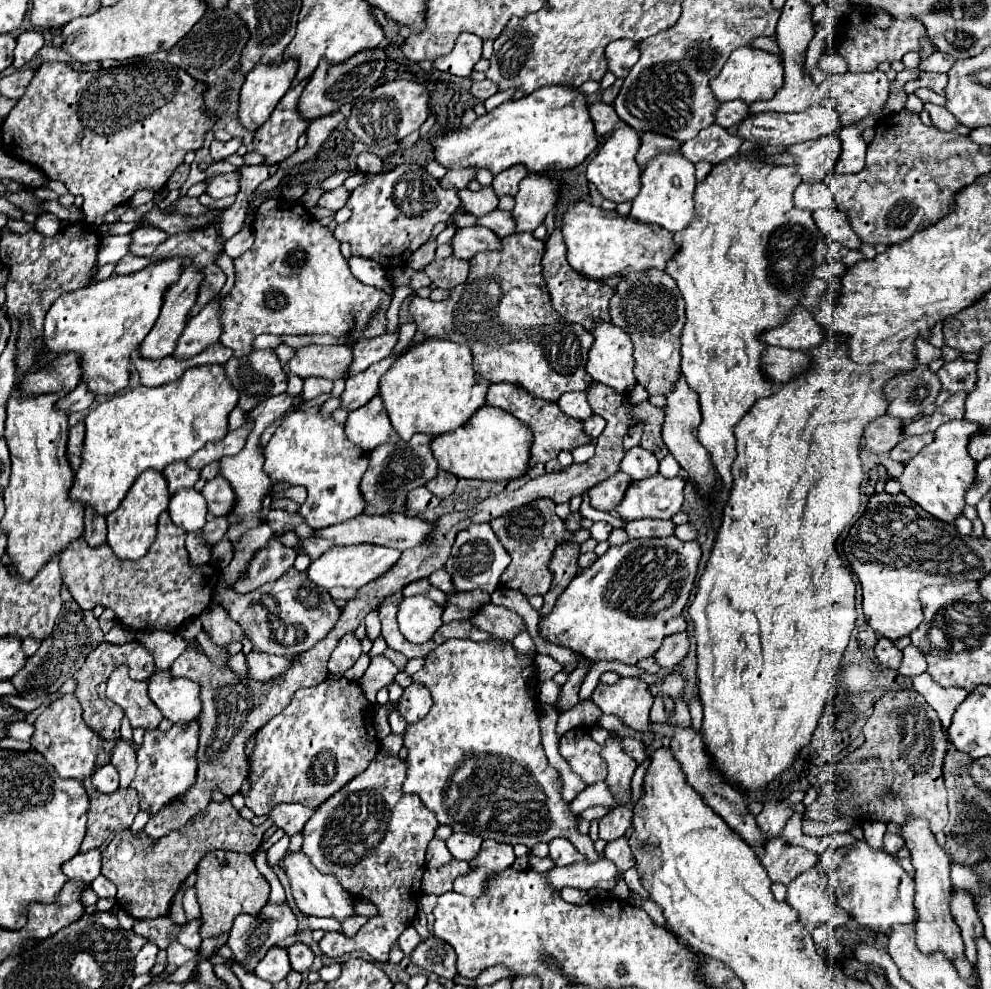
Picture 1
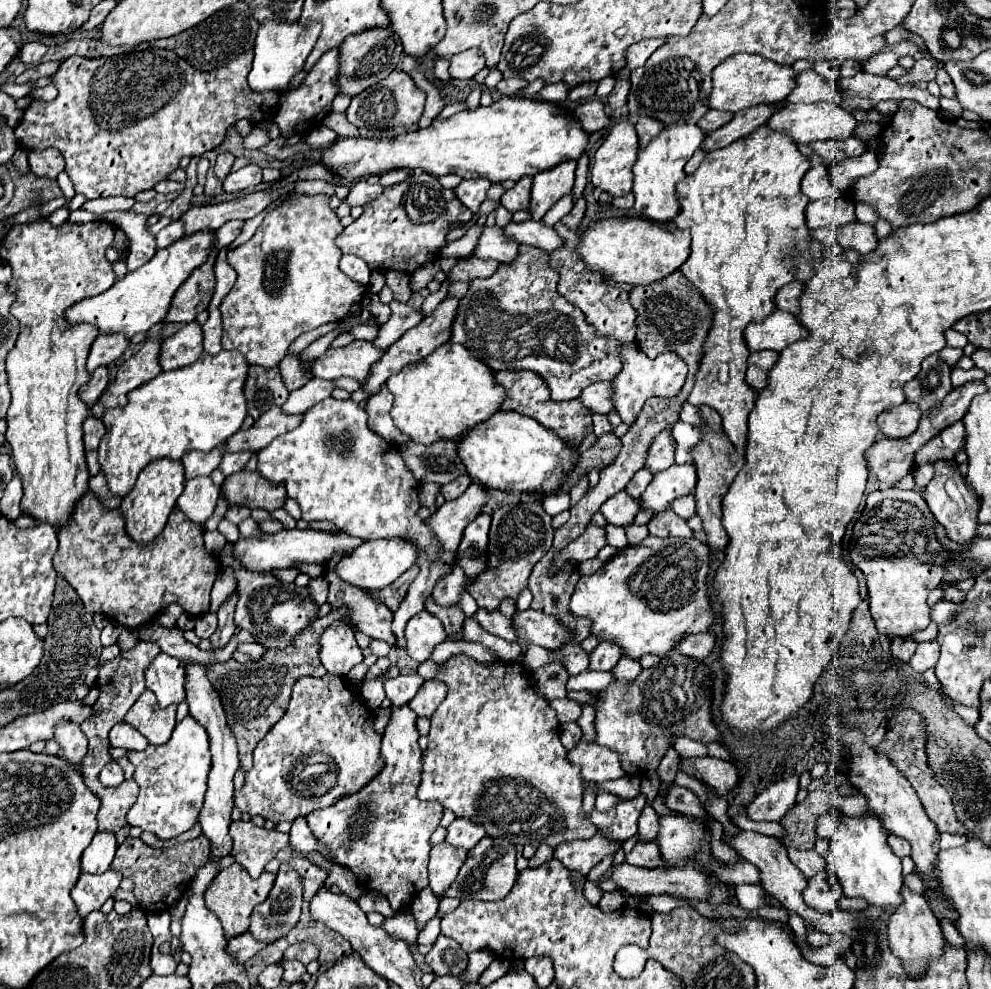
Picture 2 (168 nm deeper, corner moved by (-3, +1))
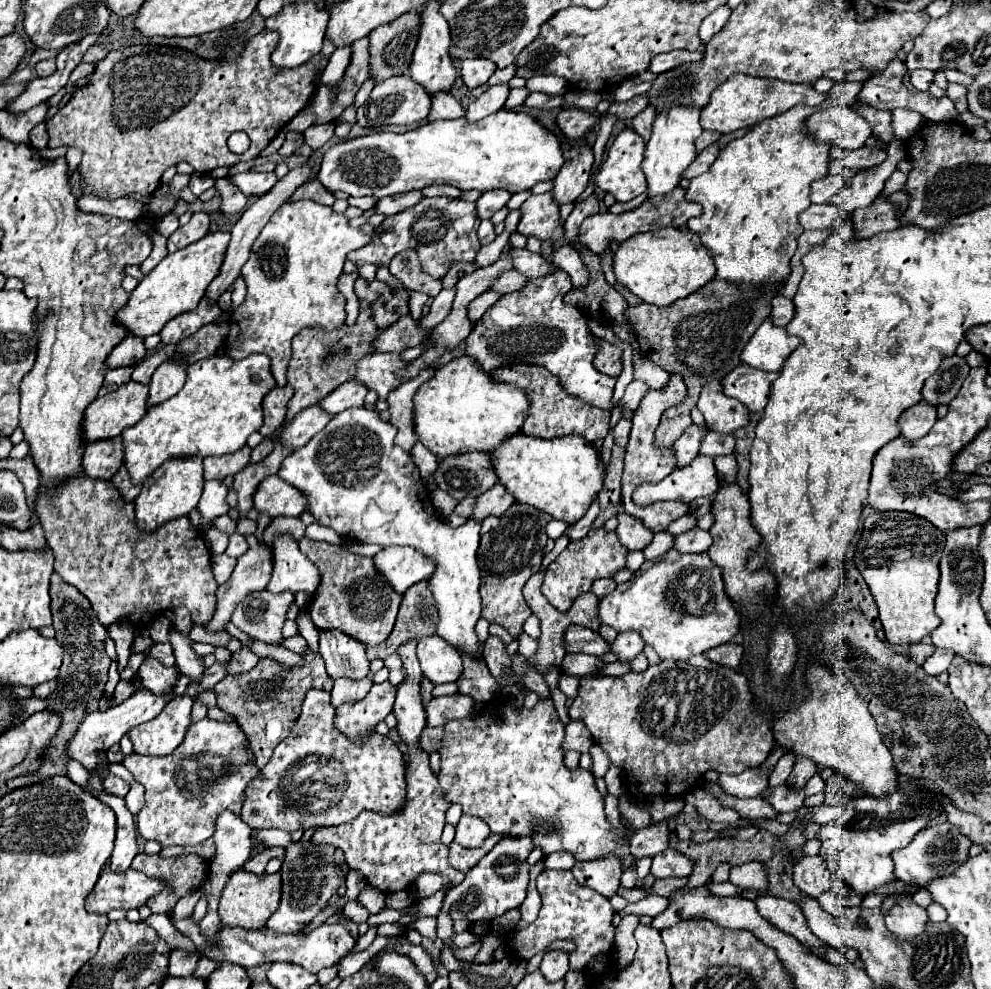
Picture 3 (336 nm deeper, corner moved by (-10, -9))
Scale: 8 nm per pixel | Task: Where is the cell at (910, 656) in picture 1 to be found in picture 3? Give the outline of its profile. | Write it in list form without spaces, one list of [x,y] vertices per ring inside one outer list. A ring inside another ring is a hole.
[[[936,650],[926,662],[924,662],[924,670],[928,672],[928,674],[932,674],[932,676],[938,676],[940,672],[946,672],[948,670],[948,666],[950,666],[950,662],[952,662],[952,658],[954,658],[956,654],[952,652],[952,650]]]

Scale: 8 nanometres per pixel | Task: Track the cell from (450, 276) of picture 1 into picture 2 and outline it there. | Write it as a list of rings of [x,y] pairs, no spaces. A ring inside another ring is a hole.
[[[463,258],[459,260],[449,272],[447,280],[449,282],[469,282],[473,278],[487,278],[497,270],[497,260],[481,260],[481,258]]]

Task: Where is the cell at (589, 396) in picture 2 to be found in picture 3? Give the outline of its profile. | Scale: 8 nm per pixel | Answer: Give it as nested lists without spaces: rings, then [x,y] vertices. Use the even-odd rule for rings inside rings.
[[[632,380],[632,382],[626,386],[626,392],[624,392],[622,402],[624,402],[630,410],[636,410],[648,390],[650,390],[650,388],[648,388],[646,384],[642,384],[642,380]]]

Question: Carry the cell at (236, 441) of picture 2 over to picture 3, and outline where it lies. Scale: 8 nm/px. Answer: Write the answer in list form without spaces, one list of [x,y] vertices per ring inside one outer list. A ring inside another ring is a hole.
[[[310,406],[280,430],[280,442],[292,448],[300,448],[310,438],[314,438],[332,418],[334,416],[324,412],[320,406]]]

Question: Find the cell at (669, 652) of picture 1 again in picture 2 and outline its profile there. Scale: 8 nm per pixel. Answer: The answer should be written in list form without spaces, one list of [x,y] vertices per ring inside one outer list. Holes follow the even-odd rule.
[[[703,632],[703,634],[693,634],[693,636],[683,638],[683,642],[679,642],[673,650],[679,652],[679,654],[685,654],[685,656],[689,656],[689,658],[703,660],[703,658],[707,658],[707,654],[713,650],[713,646],[715,646],[713,634]]]

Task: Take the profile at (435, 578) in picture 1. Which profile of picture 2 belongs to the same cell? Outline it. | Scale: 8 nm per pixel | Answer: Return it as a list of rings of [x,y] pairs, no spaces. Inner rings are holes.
[[[465,590],[465,594],[461,594],[459,608],[465,612],[465,616],[473,616],[477,612],[477,602],[475,602],[475,598],[471,594],[467,594],[467,590]]]

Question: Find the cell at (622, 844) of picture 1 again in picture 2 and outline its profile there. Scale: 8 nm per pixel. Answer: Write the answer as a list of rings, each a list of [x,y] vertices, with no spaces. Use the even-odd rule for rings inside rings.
[[[637,842],[631,852],[625,854],[625,862],[633,866],[643,866],[643,868],[659,868],[663,866],[657,842]]]

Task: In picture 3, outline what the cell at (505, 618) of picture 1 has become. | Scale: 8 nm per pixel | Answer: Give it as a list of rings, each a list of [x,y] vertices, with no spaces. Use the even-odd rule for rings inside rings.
[[[570,626],[566,630],[566,652],[584,652],[602,656],[610,652],[610,644],[600,636],[600,632],[594,632],[584,626]]]

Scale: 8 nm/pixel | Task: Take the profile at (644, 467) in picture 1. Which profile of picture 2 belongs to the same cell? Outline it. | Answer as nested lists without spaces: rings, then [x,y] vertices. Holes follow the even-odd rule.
[[[659,434],[649,448],[649,454],[645,458],[645,468],[649,468],[653,474],[665,470],[673,464],[673,454],[675,450],[671,448],[671,442],[667,440],[667,436]]]

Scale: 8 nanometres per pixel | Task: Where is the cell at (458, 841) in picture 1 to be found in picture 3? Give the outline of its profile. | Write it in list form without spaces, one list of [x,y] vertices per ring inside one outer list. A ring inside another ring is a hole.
[[[464,814],[456,826],[454,842],[458,842],[464,848],[478,848],[486,840],[486,836],[490,836],[488,824],[484,824],[480,818]]]

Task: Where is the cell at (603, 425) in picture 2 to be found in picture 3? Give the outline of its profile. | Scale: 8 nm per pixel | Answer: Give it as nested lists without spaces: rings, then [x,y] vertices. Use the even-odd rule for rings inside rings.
[[[622,418],[622,420],[616,424],[616,428],[614,428],[614,442],[616,442],[618,446],[626,446],[630,428],[632,428],[632,424],[630,424],[630,420],[626,420],[626,418]]]

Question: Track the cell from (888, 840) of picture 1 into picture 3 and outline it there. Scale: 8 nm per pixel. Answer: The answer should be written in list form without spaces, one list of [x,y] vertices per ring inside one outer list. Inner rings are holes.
[[[940,822],[940,824],[928,826],[916,834],[916,838],[912,840],[910,846],[892,852],[894,876],[906,884],[918,884],[924,888],[928,884],[928,880],[932,880],[936,876],[948,876],[960,864],[964,864],[964,860],[970,858],[968,856],[970,846],[972,846],[972,840],[968,840],[968,836],[958,832],[958,828],[952,828],[952,824]]]

